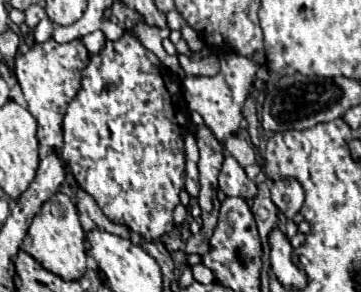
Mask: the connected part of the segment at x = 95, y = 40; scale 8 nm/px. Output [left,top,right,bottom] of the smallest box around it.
[82,30,106,53]

